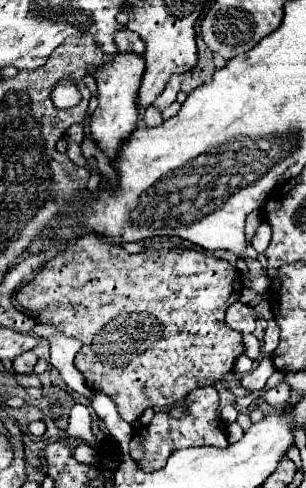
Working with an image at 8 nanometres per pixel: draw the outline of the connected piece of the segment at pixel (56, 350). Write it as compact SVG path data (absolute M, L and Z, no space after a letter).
M35 325L33 327L33 333L37 337L43 337L43 339L49 341L49 345L51 345L51 365L55 369L59 369L61 377L65 379L65 383L75 393L79 393L81 397L85 397L87 401L91 401L95 397L95 393L85 385L83 375L73 365L73 359L75 359L75 355L81 349L81 341L71 339L71 337L65 337L61 331L55 331L49 325Z

